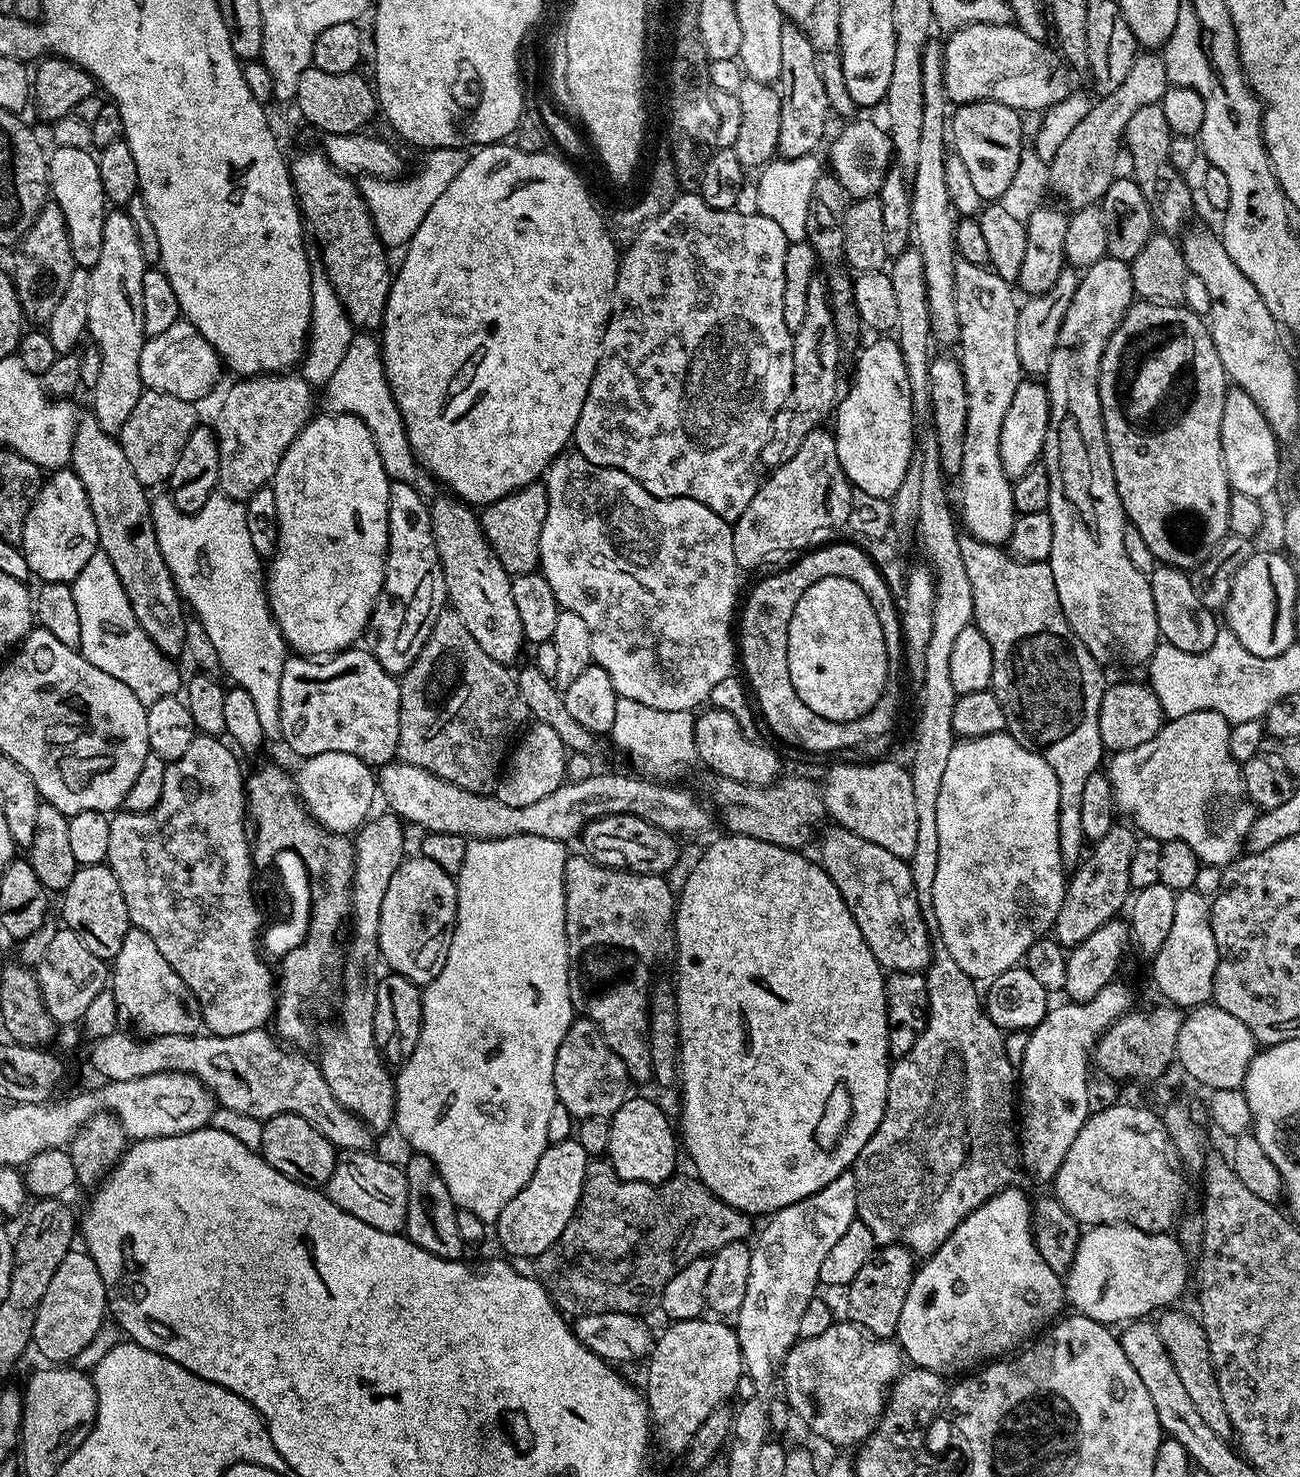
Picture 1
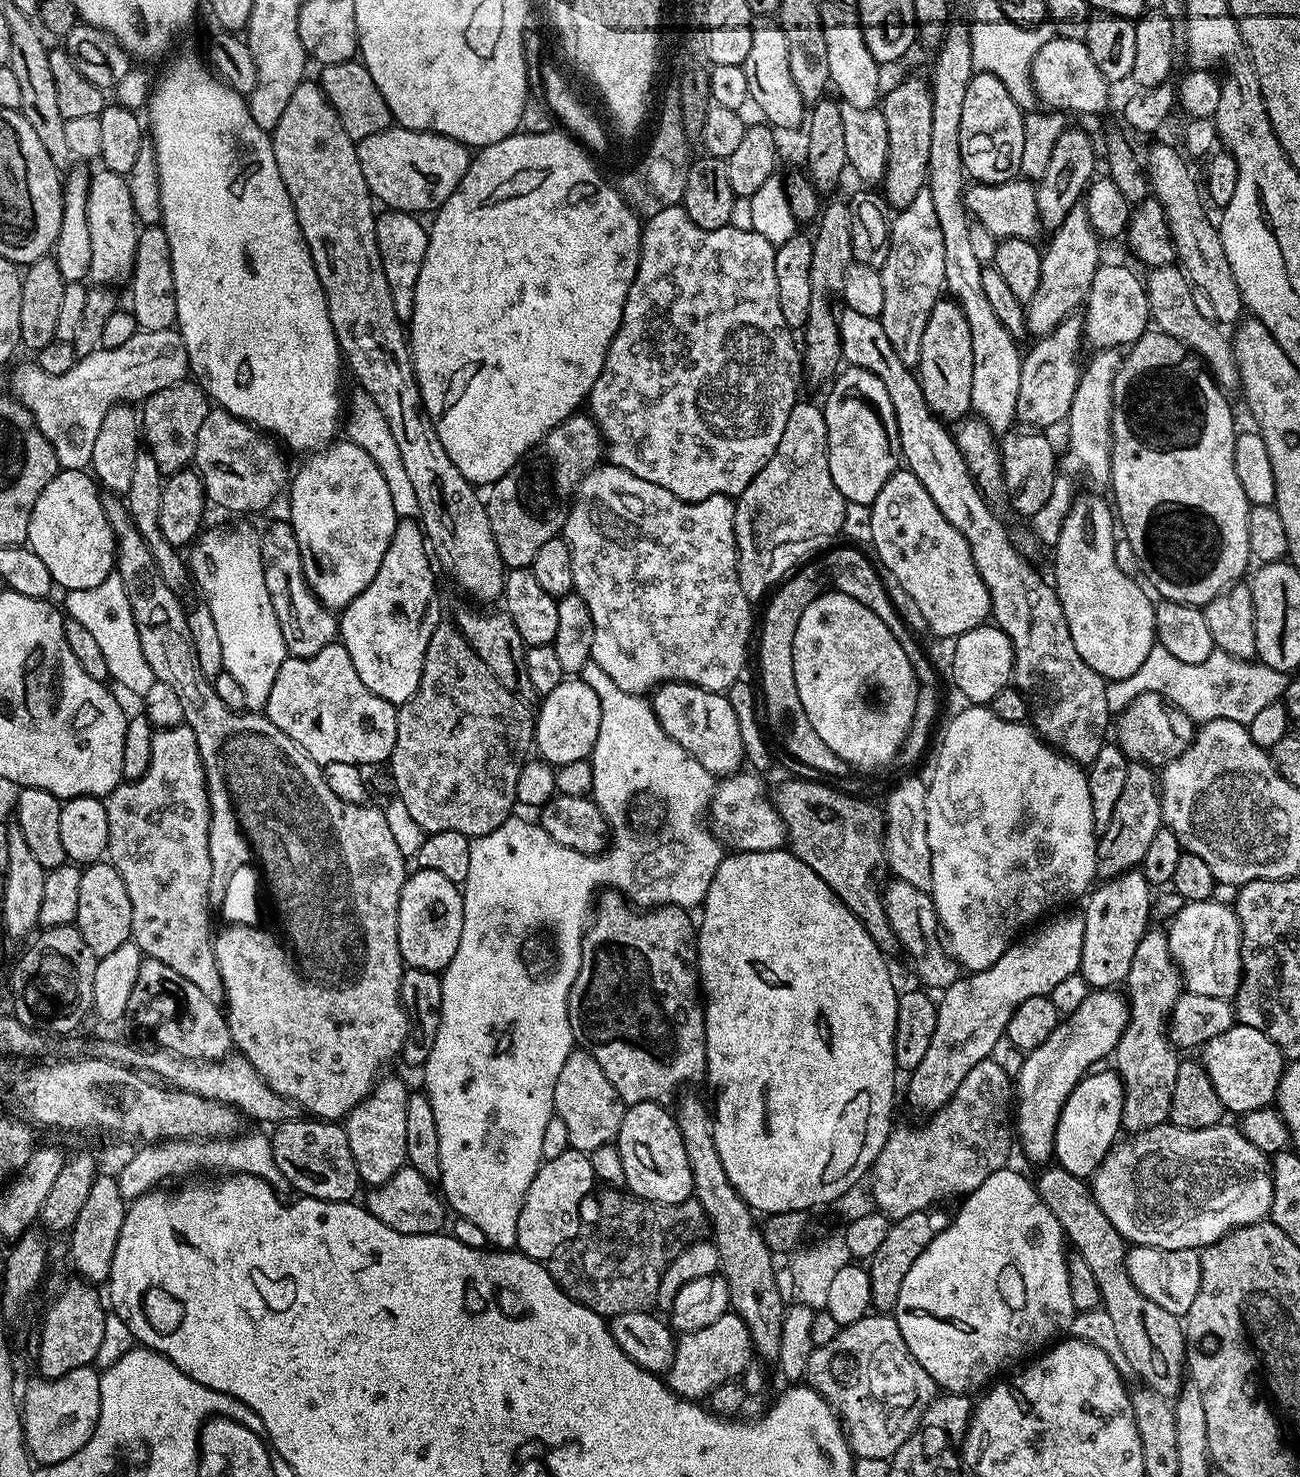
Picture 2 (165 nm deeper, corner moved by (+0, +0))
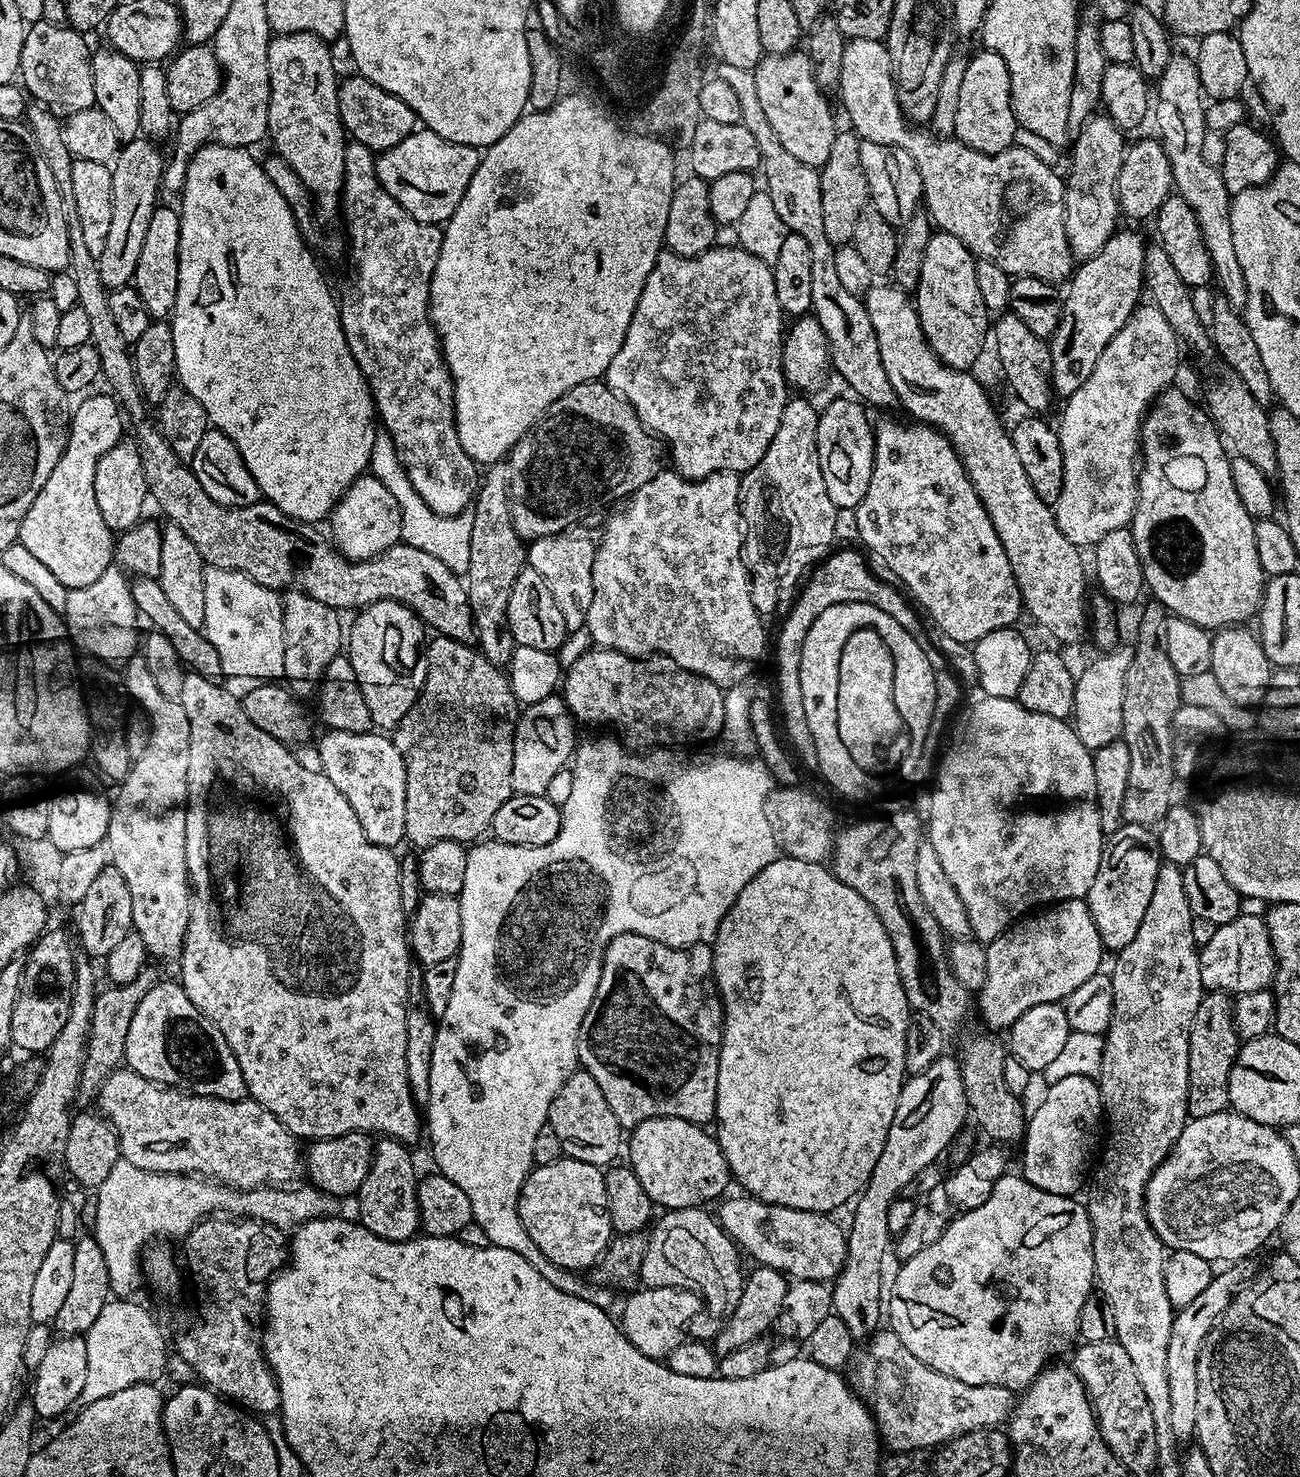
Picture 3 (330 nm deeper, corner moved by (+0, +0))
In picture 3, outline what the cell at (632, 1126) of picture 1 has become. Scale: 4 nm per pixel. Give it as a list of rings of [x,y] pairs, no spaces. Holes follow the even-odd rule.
[[[650,1118],[646,1122],[637,1124],[631,1129],[632,1141],[627,1141],[626,1156],[630,1159],[630,1166],[634,1174],[638,1174],[638,1182],[642,1182],[642,1190],[652,1199],[653,1205],[661,1209],[698,1208],[707,1205],[707,1200],[719,1201],[730,1185],[728,1163],[720,1149],[720,1142],[711,1131],[705,1130],[699,1124],[691,1124],[682,1118]]]

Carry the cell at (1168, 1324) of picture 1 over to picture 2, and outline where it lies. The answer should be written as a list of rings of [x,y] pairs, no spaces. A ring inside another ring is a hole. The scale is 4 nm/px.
[[[1057,1164],[1045,1167],[1042,1171],[1035,1181],[1036,1192],[1050,1207],[1054,1218],[1058,1218],[1071,1247],[1089,1263],[1100,1289],[1101,1305],[1113,1319],[1125,1365],[1140,1372],[1144,1379],[1141,1381],[1158,1394],[1169,1398],[1179,1396],[1186,1380],[1181,1317],[1170,1314],[1170,1310],[1162,1310],[1158,1302],[1150,1302],[1150,1298],[1146,1298],[1146,1294],[1142,1294],[1134,1282],[1130,1282],[1126,1266],[1129,1245],[1114,1229],[1114,1224],[1106,1214],[1102,1213],[1102,1208],[1092,1196],[1091,1187],[1081,1177],[1070,1174]]]

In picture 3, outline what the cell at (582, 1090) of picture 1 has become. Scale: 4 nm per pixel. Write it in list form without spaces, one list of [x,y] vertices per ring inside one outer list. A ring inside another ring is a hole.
[[[577,1070],[562,1082],[558,1094],[548,1107],[547,1127],[558,1134],[560,1151],[567,1159],[578,1162],[590,1162],[597,1166],[608,1166],[613,1163],[616,1155],[621,1155],[622,1129],[620,1123],[614,1118],[614,1114],[606,1106],[606,1098],[602,1098],[602,1090],[598,1090],[598,1084],[590,1074],[583,1070]]]

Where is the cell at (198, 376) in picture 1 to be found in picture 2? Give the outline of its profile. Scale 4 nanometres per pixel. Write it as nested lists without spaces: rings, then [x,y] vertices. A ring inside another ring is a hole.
[[[175,327],[157,332],[138,330],[123,346],[99,347],[79,357],[66,374],[46,374],[34,362],[20,364],[10,372],[10,391],[30,410],[38,430],[54,446],[61,469],[84,470],[91,465],[102,418],[114,405],[143,402],[150,394],[181,383],[189,372],[186,346]]]

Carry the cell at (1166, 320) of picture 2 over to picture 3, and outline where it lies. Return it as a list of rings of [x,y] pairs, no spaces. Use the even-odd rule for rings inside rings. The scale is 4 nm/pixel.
[[[1229,370],[1222,372],[1217,380],[1212,380],[1209,384],[1207,381],[1206,391],[1202,396],[1212,423],[1215,424],[1221,437],[1226,441],[1227,447],[1235,455],[1254,462],[1254,466],[1258,466],[1258,470],[1262,470],[1262,474],[1266,474],[1270,478],[1275,477],[1278,473],[1278,462],[1274,450],[1274,438],[1270,438],[1269,409],[1260,404],[1258,398],[1254,398],[1254,394],[1250,394],[1250,390],[1246,390],[1246,382],[1242,382],[1242,378],[1238,378],[1238,374]]]

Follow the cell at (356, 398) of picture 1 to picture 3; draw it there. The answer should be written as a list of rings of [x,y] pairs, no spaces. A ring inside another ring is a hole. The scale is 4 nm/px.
[[[377,434],[374,438],[374,450],[368,459],[368,468],[371,475],[376,476],[378,482],[382,482],[382,486],[386,486],[386,490],[390,490],[390,494],[394,494],[394,502],[398,502],[398,510],[402,510],[400,540],[405,544],[414,546],[414,550],[426,550],[426,554],[430,554],[433,558],[438,558],[438,562],[442,562],[443,565],[448,566],[452,572],[457,574],[467,573],[470,566],[470,542],[472,541],[471,515],[464,514],[459,518],[453,518],[451,516],[434,514],[430,510],[430,506],[426,506],[426,502],[422,502],[422,498],[418,495],[418,490],[414,490],[414,486],[411,484],[410,478],[398,458],[398,450],[387,434]]]

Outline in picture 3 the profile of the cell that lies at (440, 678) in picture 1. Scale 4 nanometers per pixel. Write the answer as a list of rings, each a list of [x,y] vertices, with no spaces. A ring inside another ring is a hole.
[[[439,634],[433,635],[426,644],[426,663],[423,665],[423,669],[424,684],[420,687],[420,695],[416,697],[416,705],[409,710],[408,716],[402,718],[398,732],[401,740],[399,740],[398,747],[404,754],[404,765],[406,766],[404,840],[407,843],[417,844],[417,849],[420,850],[434,842],[442,842],[443,840],[456,840],[459,844],[467,845],[469,842],[479,841],[483,837],[480,835],[491,829],[494,814],[498,814],[498,809],[514,795],[510,782],[510,770],[512,769],[512,743],[514,742],[518,719],[518,701],[514,698],[512,687],[508,685],[507,675],[497,665],[491,664],[472,644],[463,644]]]

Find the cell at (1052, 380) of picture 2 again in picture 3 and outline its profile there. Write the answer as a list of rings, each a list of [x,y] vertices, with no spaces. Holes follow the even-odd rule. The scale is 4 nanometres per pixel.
[[[1117,230],[1108,239],[1106,246],[1102,246],[1098,254],[1083,261],[1067,281],[1068,296],[1066,292],[1060,306],[1060,321],[1048,345],[1052,359],[1052,390],[1057,397],[1072,396],[1074,390],[1078,390],[1078,386],[1082,386],[1082,382],[1090,378],[1091,372],[1094,371],[1094,362],[1102,358],[1102,350],[1106,350],[1110,338],[1114,338],[1114,334],[1122,330],[1130,314],[1141,303],[1140,292],[1142,294],[1145,291],[1143,270],[1145,247],[1146,240],[1143,240],[1138,233]]]

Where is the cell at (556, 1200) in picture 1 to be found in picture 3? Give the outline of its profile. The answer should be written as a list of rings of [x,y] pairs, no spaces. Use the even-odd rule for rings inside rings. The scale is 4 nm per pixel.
[[[561,1158],[533,1167],[524,1180],[516,1209],[534,1246],[560,1268],[591,1269],[614,1235],[606,1202],[604,1172],[590,1162]]]

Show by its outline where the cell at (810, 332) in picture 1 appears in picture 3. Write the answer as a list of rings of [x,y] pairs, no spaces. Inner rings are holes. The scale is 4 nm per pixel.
[[[851,130],[837,131],[834,142],[830,146],[830,156],[818,169],[823,225],[829,242],[835,246],[851,241],[854,225],[858,222],[858,214],[862,214],[862,210],[870,204],[866,174],[862,170],[862,158],[858,155],[860,141],[860,137]]]

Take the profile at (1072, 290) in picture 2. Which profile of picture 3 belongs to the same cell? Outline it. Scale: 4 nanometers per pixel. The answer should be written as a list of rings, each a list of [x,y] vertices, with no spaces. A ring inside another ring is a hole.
[[[1093,114],[1071,141],[1072,161],[1068,164],[1064,186],[1064,217],[1073,257],[1081,261],[1098,254],[1117,231],[1116,216],[1119,217],[1121,211],[1116,203],[1116,178],[1126,151],[1124,136],[1122,129],[1107,114]]]

